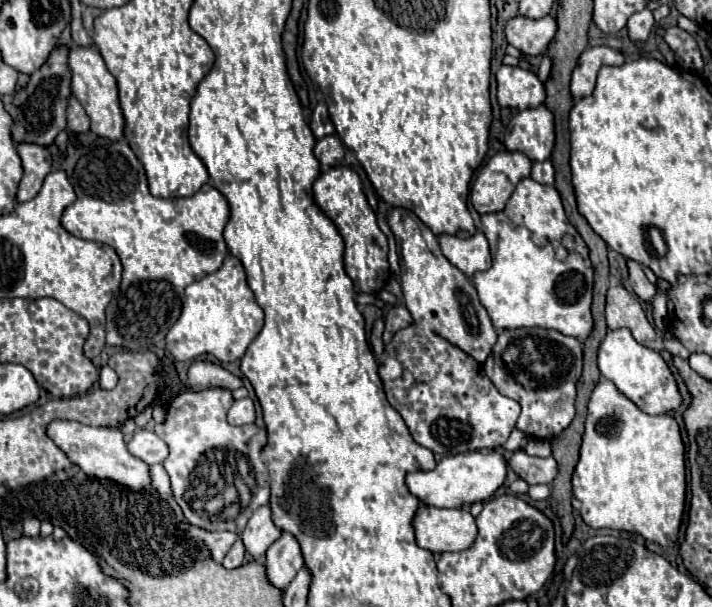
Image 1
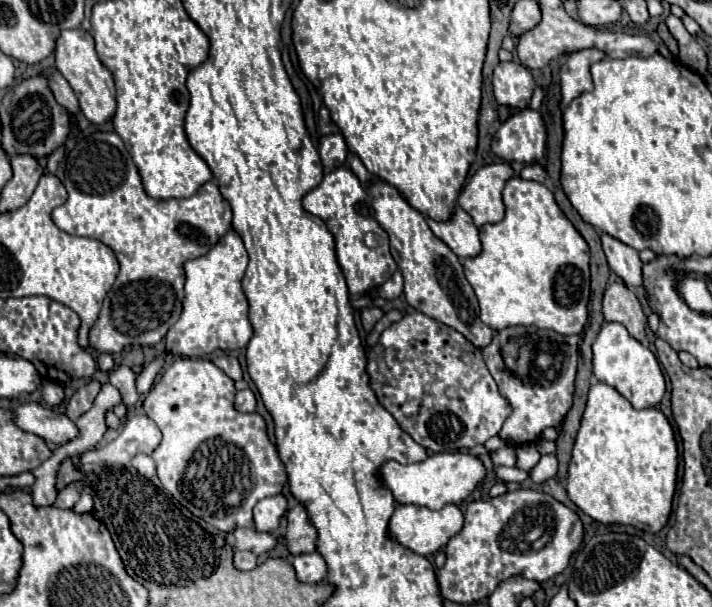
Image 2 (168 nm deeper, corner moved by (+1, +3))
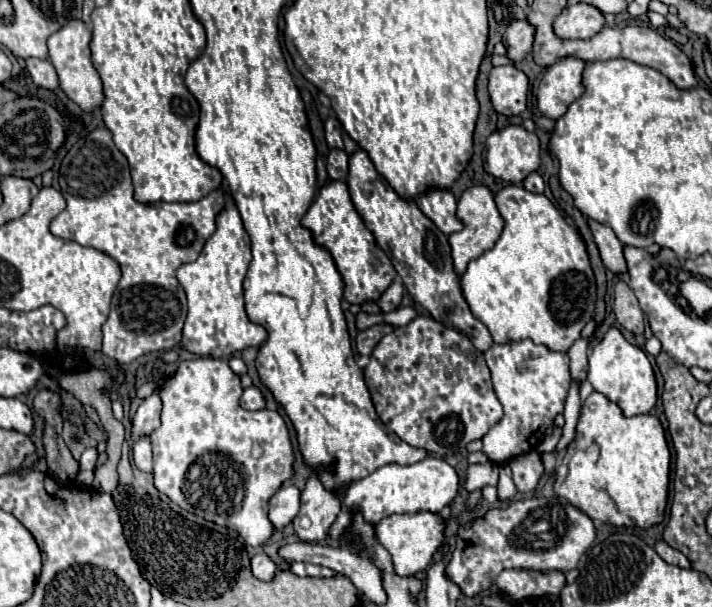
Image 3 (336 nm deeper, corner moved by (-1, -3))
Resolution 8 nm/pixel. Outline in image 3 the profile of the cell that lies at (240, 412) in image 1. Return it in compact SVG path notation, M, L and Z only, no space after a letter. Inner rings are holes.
M254 386L248 388L248 390L244 390L244 394L240 398L240 406L244 410L262 410L264 408L264 396L262 396L262 392L258 388L254 388Z

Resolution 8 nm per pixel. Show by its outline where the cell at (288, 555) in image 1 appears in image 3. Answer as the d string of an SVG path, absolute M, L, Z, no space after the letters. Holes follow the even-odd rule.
M316 472L310 474L300 500L300 512L292 520L296 536L304 542L320 542L328 538L328 530L336 520L342 504L336 494L322 488Z

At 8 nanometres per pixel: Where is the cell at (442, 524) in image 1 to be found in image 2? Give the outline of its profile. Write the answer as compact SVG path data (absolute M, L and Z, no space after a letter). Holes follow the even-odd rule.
M410 504L410 506L398 506L394 510L394 514L390 516L390 522L388 522L388 536L392 540L396 540L400 546L412 550L414 554L430 556L430 554L436 554L440 548L444 548L448 544L448 540L452 536L456 536L456 532L460 532L462 526L464 526L464 514L454 504L446 504L440 510L430 510L426 506Z

